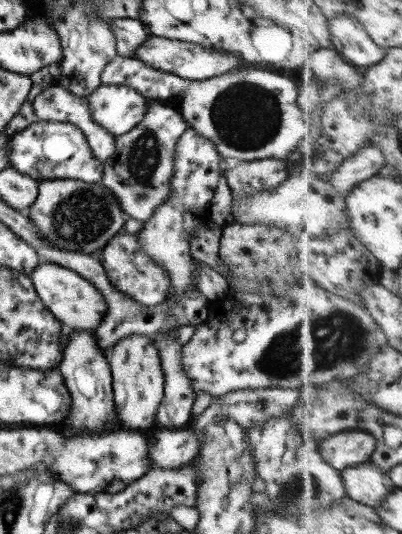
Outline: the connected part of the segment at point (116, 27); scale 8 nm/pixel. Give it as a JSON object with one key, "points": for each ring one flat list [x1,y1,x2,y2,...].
{"points":[[119,17,111,19,111,26,115,32,116,50,121,57,135,58,137,48,151,36,139,19]]}

